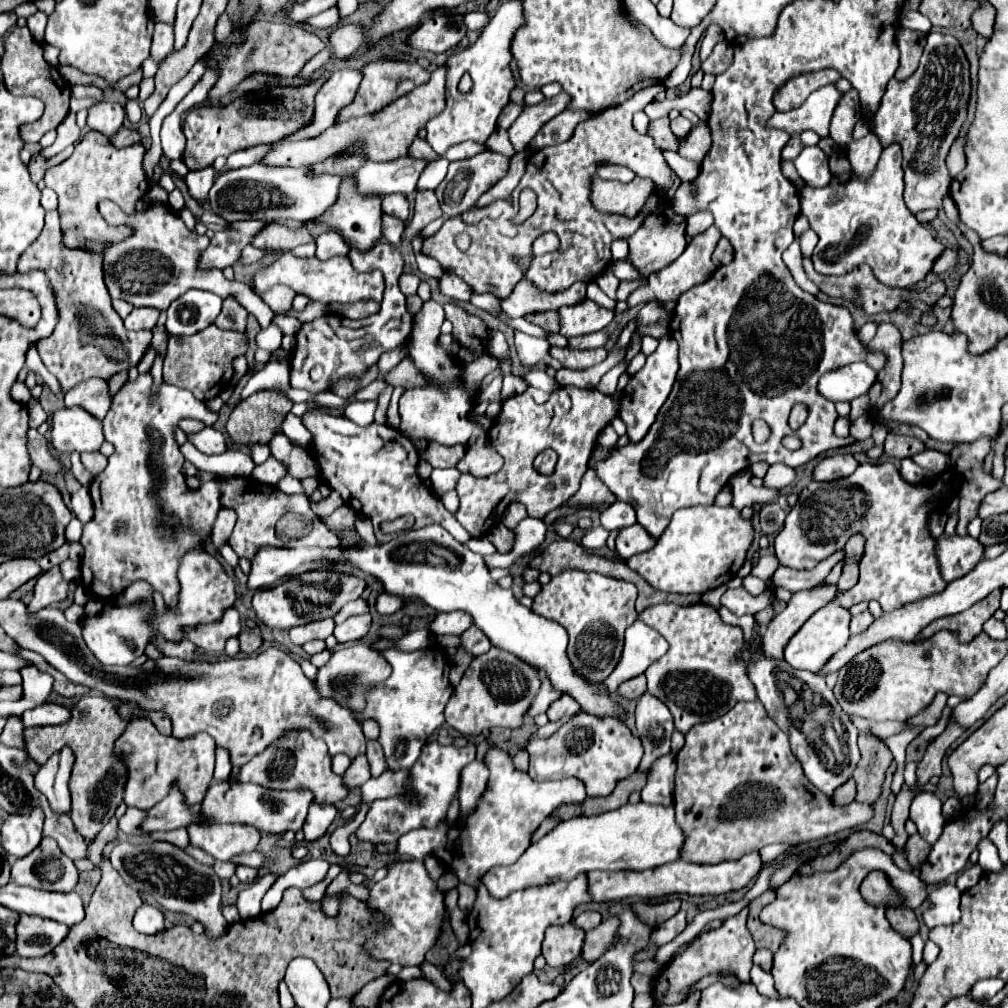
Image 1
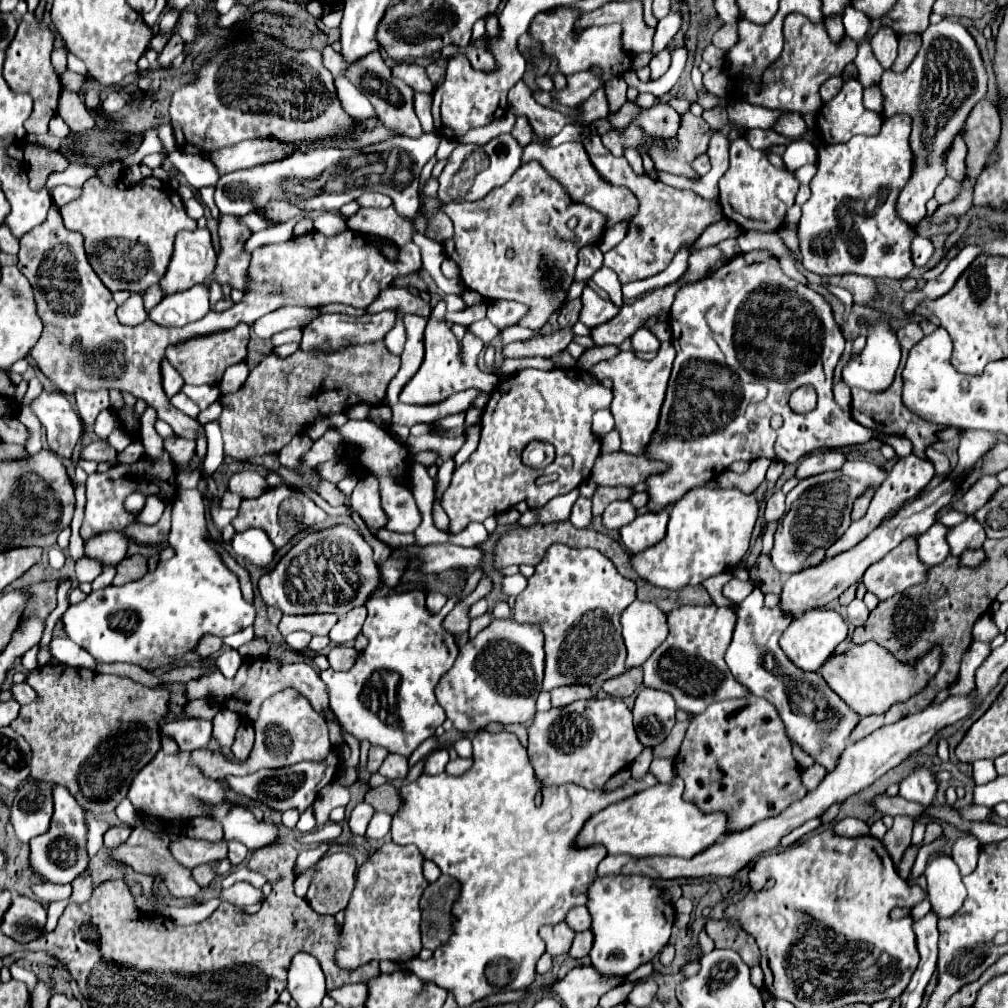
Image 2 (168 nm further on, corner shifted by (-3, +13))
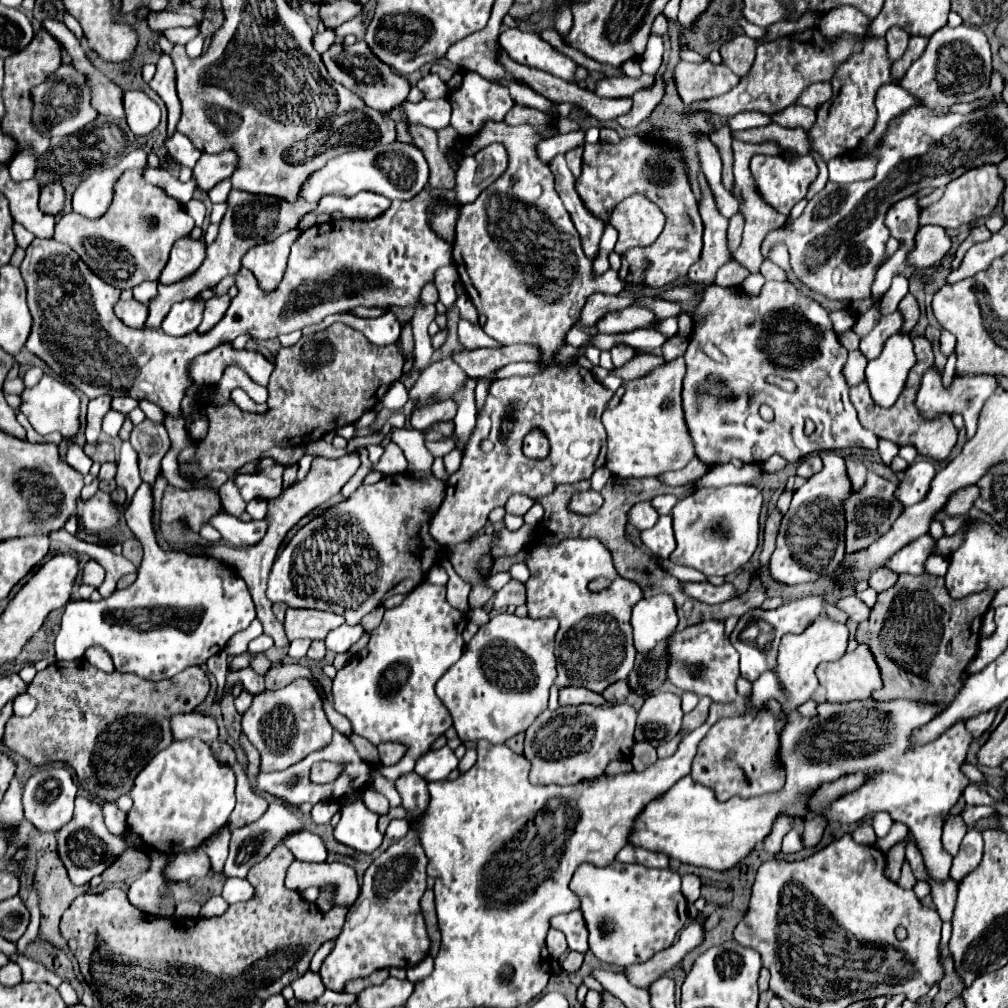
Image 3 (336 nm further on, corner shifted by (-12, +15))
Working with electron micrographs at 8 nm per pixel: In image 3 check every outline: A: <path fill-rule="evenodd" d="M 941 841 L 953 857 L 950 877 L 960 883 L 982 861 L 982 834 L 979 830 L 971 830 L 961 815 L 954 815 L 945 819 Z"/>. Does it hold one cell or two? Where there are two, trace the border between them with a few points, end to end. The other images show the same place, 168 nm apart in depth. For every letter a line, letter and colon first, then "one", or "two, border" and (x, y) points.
A: two, border (969, 828), (961, 839), (957, 852), (953, 857)

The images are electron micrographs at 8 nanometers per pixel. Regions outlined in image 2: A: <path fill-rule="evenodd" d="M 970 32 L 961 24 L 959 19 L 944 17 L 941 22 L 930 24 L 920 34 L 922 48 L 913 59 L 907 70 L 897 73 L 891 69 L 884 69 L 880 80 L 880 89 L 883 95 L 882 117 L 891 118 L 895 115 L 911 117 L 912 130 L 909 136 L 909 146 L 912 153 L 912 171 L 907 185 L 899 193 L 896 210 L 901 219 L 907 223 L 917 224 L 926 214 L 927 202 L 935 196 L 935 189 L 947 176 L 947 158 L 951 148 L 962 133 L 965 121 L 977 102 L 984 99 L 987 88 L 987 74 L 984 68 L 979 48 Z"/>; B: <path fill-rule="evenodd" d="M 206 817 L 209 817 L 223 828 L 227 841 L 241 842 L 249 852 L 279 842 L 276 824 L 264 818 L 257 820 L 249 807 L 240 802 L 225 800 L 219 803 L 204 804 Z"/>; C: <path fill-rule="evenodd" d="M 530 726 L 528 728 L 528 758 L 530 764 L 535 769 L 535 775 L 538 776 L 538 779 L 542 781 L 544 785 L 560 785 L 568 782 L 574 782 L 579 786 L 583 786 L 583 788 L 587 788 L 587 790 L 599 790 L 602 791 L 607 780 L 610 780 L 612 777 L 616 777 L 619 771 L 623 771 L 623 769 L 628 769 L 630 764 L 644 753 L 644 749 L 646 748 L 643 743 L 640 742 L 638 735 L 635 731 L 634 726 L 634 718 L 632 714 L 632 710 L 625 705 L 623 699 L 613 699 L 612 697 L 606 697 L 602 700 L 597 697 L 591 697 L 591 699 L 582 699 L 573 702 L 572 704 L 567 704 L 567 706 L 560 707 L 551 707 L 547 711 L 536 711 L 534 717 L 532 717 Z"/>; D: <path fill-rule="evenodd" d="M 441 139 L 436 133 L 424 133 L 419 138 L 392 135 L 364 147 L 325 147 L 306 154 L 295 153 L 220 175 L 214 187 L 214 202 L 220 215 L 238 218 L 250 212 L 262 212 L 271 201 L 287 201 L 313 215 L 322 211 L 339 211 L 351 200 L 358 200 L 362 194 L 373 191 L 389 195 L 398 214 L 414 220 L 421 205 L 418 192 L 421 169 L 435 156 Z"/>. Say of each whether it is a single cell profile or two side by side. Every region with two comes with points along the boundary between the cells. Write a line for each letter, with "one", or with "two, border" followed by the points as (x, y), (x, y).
A: one
B: one
C: one
D: one

